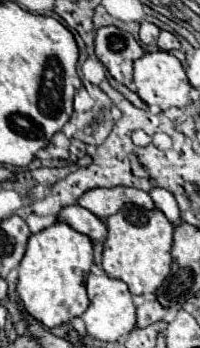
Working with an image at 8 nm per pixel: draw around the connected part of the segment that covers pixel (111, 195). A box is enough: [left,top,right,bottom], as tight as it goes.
[78,186,156,220]

